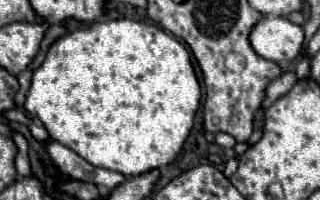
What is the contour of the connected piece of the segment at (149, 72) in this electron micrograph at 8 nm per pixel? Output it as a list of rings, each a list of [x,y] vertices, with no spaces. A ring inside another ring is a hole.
[[[121,18],[93,22],[55,40],[45,62],[33,72],[25,110],[43,122],[53,140],[59,140],[89,164],[133,178],[175,162],[193,128],[199,100],[201,86],[187,48],[159,26]]]

